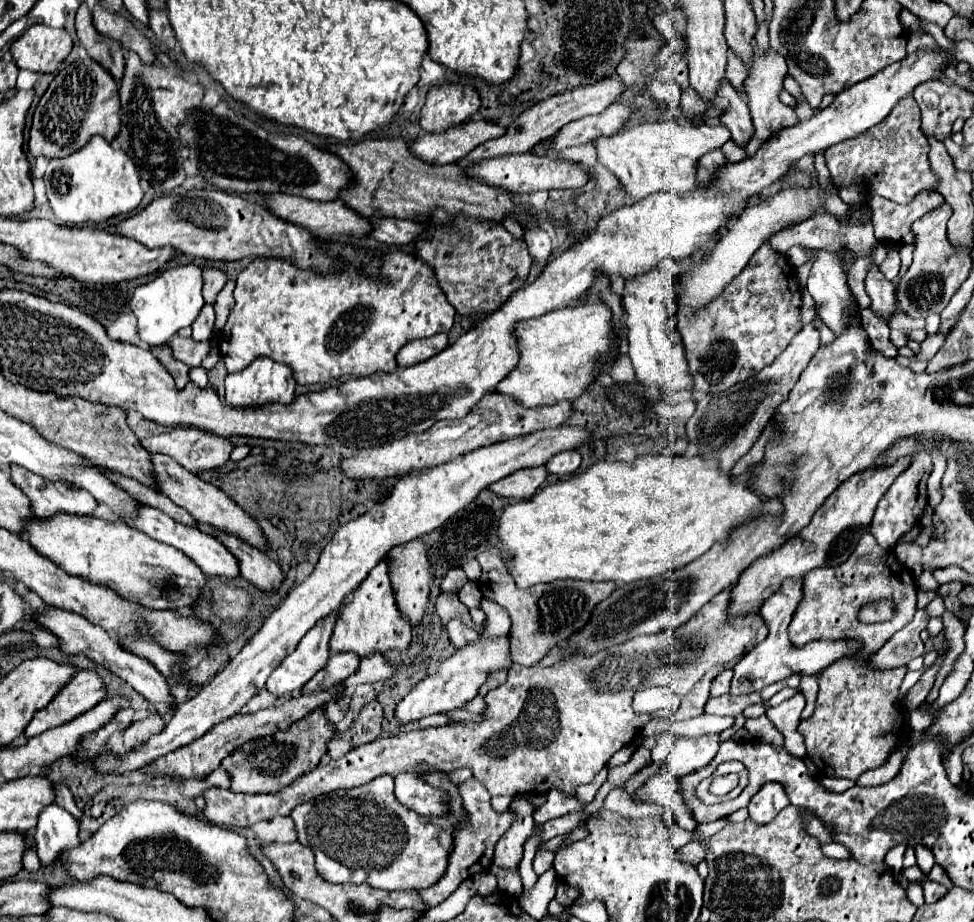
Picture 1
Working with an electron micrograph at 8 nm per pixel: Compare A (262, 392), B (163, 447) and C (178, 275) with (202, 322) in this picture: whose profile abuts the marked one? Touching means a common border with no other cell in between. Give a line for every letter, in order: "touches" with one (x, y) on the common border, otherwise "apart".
A: apart
B: apart
C: touches (197, 314)

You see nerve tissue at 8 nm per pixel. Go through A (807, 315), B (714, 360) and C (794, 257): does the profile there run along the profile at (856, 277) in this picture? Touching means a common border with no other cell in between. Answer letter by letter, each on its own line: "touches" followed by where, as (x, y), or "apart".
A: apart
B: touches (774, 250)
C: touches (800, 245)

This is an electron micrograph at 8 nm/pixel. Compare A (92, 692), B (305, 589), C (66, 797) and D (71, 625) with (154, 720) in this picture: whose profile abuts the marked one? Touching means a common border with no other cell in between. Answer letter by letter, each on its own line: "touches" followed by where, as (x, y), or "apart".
A: apart
B: touches (148, 738)
C: apart
D: touches (160, 715)

